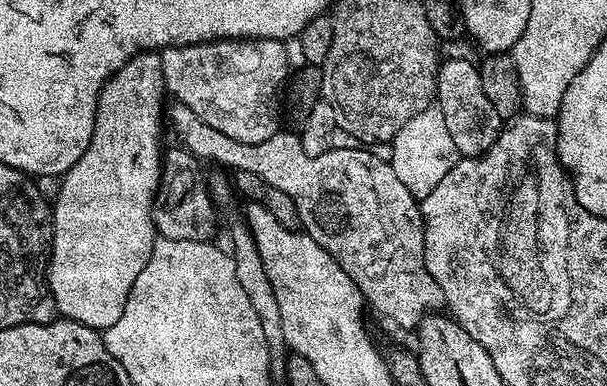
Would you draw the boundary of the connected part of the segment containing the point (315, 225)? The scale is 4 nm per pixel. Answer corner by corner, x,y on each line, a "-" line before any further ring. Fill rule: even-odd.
175,102
169,110
169,126
175,129
175,134
180,138
182,149
187,150
195,158
207,162
220,162
220,167
228,168
232,171
240,170
241,172
253,172
253,176
261,176
261,180
265,180
265,184
273,184
273,188
281,188
281,192
285,192
285,196
289,196
293,200
293,204
297,204
297,212
301,212
301,229
303,233
308,234
313,240
317,240
317,244
321,244
321,248
325,248
325,252
329,252
329,256
333,256
333,260
337,260
337,264
341,264
341,268
345,268
345,272
349,276
349,280
353,280
353,284
357,284
357,288
363,293
364,303
368,307
371,306
383,318
388,318
391,322
396,322
403,330
414,331
419,325
422,318
427,317
432,312
439,312
444,309
443,293
437,284
437,280
433,280
433,276
429,276
429,272
425,268
425,260
423,259
423,211
421,209
420,199
413,197
409,192
409,188
405,188
405,184
401,184
397,172
393,172
390,162
378,159
367,148
358,150
335,150
325,151
321,156
309,156
309,152
305,152
305,148
301,144
298,133
286,134
280,132
269,136
269,140
261,140
261,144
241,144
241,140
233,140
233,136
225,136
225,132
217,132
217,128
213,128
210,124
205,124
205,120
201,120
201,116
197,116
197,112
185,108
185,104

